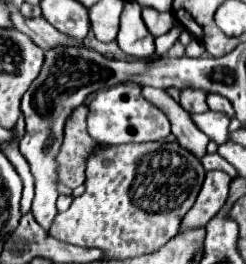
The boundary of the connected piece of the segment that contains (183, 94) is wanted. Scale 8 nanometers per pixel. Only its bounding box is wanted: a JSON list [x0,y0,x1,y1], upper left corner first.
[180,89,208,113]

